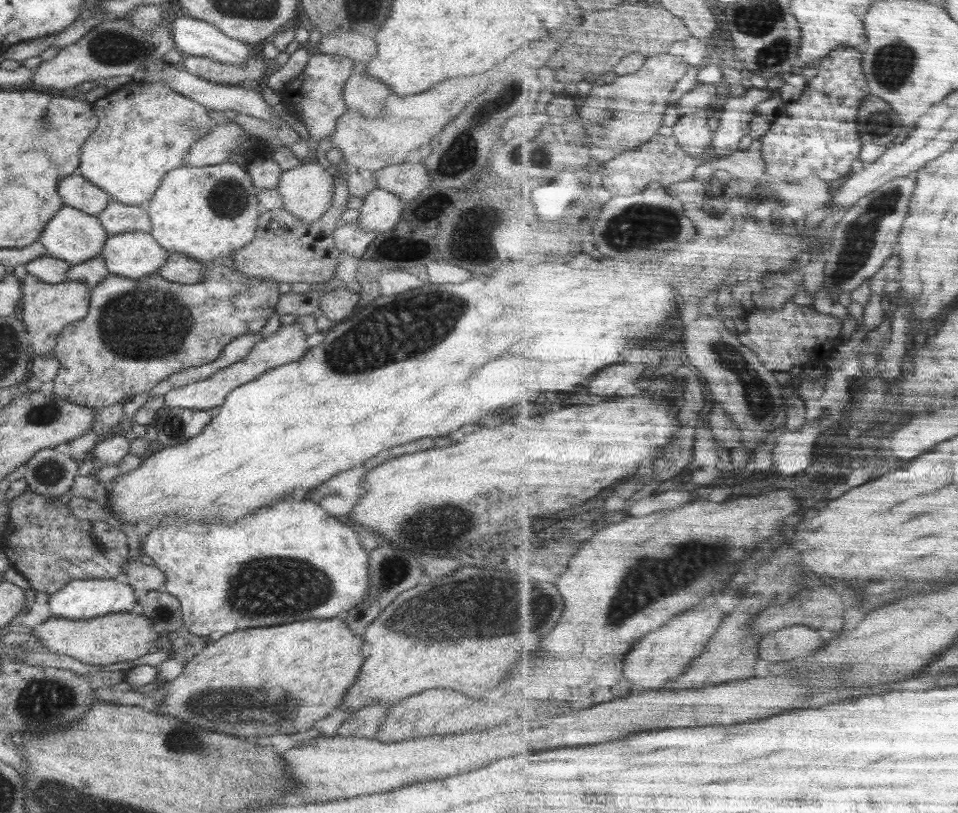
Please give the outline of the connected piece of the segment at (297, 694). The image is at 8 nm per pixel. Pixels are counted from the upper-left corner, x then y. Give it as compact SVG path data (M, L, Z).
M336 618L301 620L274 628L240 629L208 642L201 651L185 660L178 678L164 684L166 696L156 714L174 716L186 724L247 739L308 730L314 722L326 718L330 710L344 703L344 694L357 680L364 662L360 654L362 638L352 634L352 630Z

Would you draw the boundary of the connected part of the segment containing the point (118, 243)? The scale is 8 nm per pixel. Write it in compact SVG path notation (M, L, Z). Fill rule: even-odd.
M135 231L106 238L100 255L109 274L138 280L156 274L168 252L149 233Z

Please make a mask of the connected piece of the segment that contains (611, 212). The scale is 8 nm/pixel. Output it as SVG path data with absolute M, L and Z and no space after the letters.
M652 182L640 194L618 196L618 198L613 198L610 204L606 204L604 210L602 210L602 214L598 217L598 226L594 226L592 242L596 242L596 247L600 250L598 253L605 257L618 256L622 250L628 250L628 248L650 250L652 256L662 254L662 252L674 251L678 246L686 245L684 242L696 239L692 238L692 234L694 234L692 222L684 216L685 204L686 202L684 202L683 198L672 196L670 192L666 192L666 188L660 182Z

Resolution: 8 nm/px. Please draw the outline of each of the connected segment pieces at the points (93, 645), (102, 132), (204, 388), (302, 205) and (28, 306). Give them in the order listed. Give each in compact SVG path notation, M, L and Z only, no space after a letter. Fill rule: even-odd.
M117 612L100 615L93 619L63 619L51 616L31 631L50 652L72 656L91 665L114 664L136 660L151 652L160 634L154 632L152 620L143 613Z
M132 80L92 103L98 125L80 149L80 170L86 180L124 205L146 207L166 172L182 166L186 151L212 130L208 109L160 82Z
M302 324L282 325L270 337L260 340L251 350L248 356L241 361L235 362L226 368L221 368L206 380L199 380L174 388L164 395L164 404L168 408L192 408L198 410L213 410L220 406L229 392L242 386L251 380L256 380L266 371L282 366L286 363L295 363L307 353L308 346L305 342L306 332L302 330Z
M311 157L297 167L282 171L277 190L282 198L283 210L286 210L295 220L308 225L320 220L332 207L335 196L335 179Z
M28 274L20 284L22 290L22 306L18 310L18 317L25 324L30 334L31 349L34 355L48 356L53 353L57 344L57 337L67 324L82 320L89 314L91 290L86 285L66 281L60 284L47 284Z

